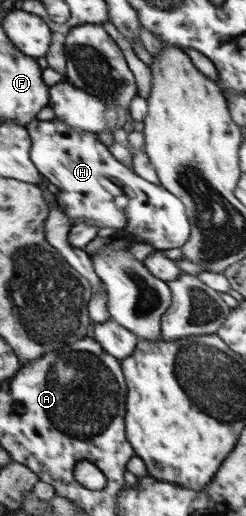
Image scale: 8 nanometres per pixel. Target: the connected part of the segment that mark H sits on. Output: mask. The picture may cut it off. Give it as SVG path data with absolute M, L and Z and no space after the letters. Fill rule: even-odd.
M57 118L47 121L37 119L28 124L27 128L32 138L32 161L40 173L57 186L60 192L56 197L57 202L64 206L65 212L72 218L72 226L85 223L98 229L123 228L129 234L139 236L141 240L149 240L150 245L157 251L180 248L188 240L191 223L184 210L184 203L161 185L151 184L132 168L125 166L122 160L117 160L109 146L105 146L97 138L97 133L69 126L69 123Z

